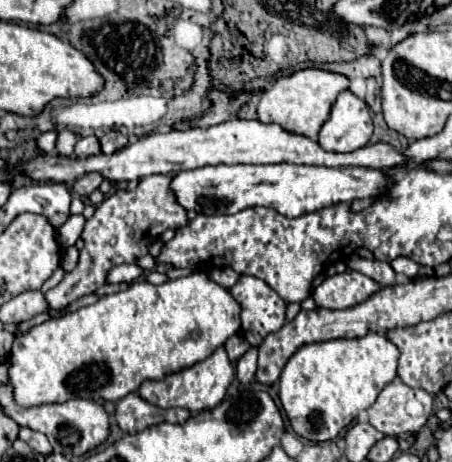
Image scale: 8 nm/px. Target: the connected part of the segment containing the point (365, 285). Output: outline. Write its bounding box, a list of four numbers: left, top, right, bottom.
[314,270,380,310]

